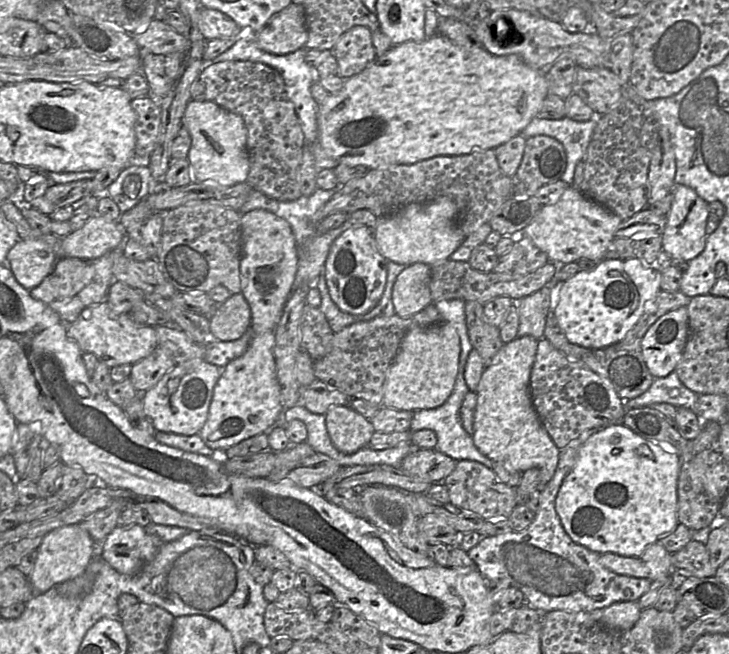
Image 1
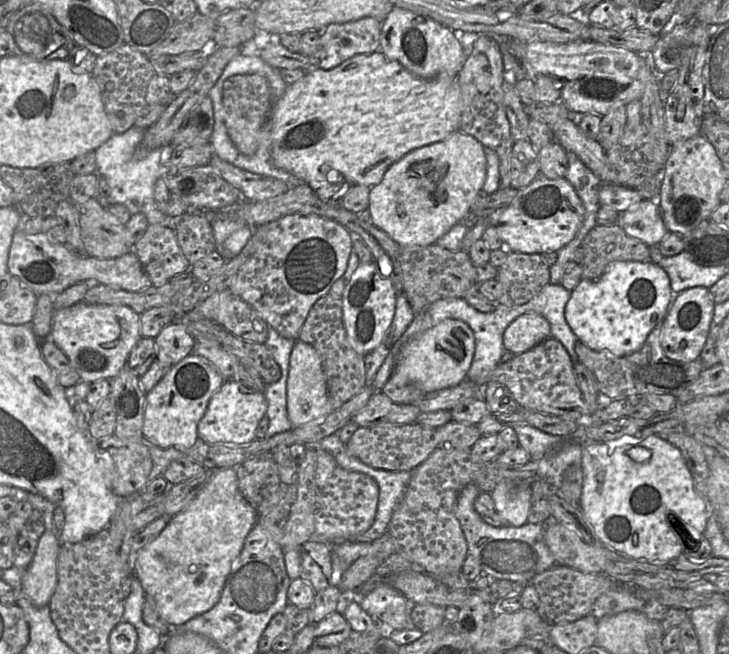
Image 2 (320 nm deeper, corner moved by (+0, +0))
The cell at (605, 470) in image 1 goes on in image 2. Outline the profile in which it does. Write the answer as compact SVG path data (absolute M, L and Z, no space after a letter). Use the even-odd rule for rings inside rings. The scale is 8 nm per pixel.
M652 434L645 438L636 438L631 435L624 435L619 439L606 441L604 443L583 445L581 469L583 473L583 486L580 498L580 508L583 513L583 517L590 525L594 534L603 543L611 546L615 550L638 560L646 560L648 562L667 561L683 553L681 532L687 536L689 534L688 528L693 528L697 532L704 534L707 525L705 501L695 487L694 480L680 450L658 435Z

